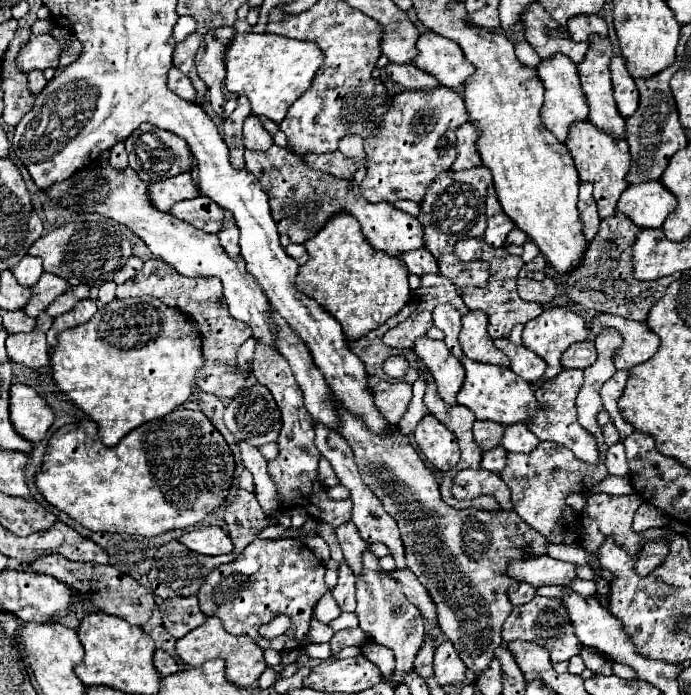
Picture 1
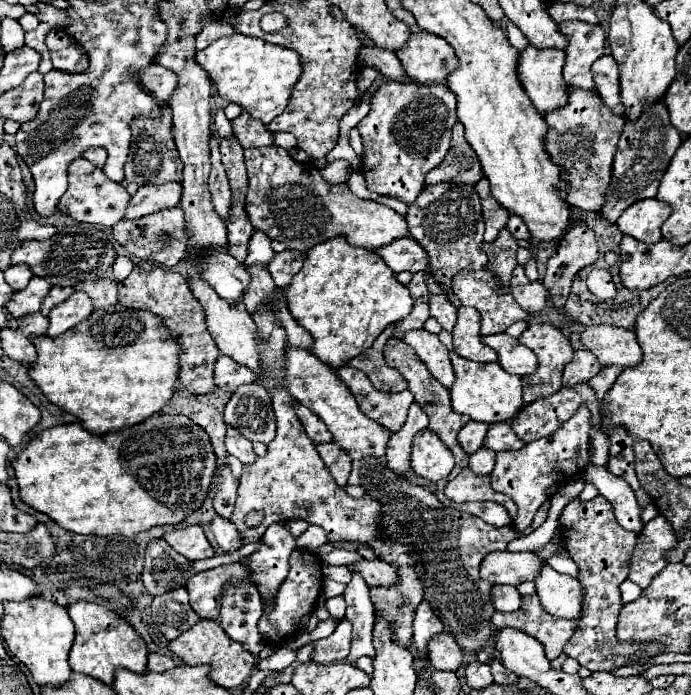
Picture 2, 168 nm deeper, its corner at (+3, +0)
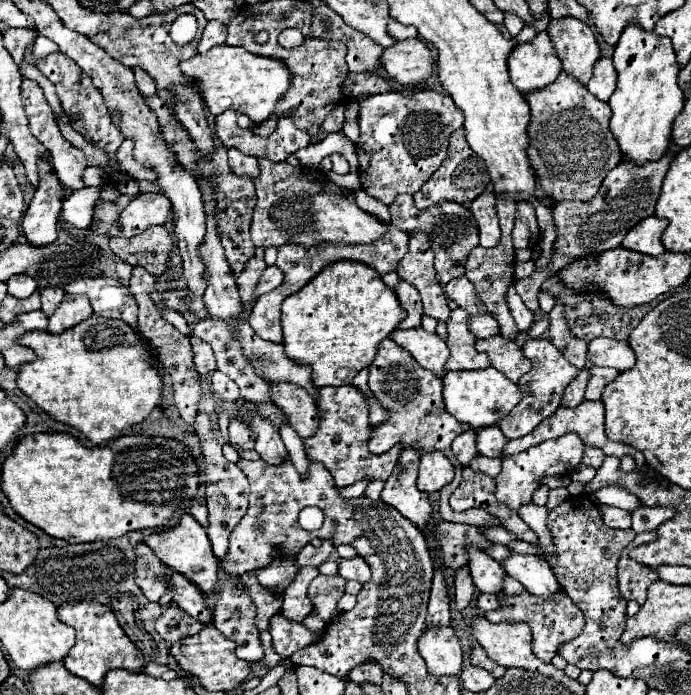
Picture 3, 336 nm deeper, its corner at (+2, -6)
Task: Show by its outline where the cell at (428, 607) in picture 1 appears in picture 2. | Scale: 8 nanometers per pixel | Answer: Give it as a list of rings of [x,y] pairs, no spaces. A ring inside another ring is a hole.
[[[361,560],[351,564],[349,570],[357,570],[359,574],[363,574],[369,586],[391,588],[399,584],[399,572],[395,570],[393,564],[387,564],[385,560]]]

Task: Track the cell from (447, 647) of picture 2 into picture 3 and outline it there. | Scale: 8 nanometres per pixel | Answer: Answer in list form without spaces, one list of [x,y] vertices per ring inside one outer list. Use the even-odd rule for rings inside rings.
[[[452,626],[426,628],[418,638],[418,650],[424,656],[432,676],[456,676],[462,670],[462,648]]]

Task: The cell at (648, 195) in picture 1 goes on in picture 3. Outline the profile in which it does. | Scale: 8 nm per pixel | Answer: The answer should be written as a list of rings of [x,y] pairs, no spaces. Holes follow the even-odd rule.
[[[656,216],[644,218],[640,224],[636,224],[624,238],[622,246],[626,246],[628,250],[640,252],[640,254],[648,254],[648,256],[660,256],[666,252],[666,248],[662,246],[662,232],[666,230],[666,220],[660,220]]]

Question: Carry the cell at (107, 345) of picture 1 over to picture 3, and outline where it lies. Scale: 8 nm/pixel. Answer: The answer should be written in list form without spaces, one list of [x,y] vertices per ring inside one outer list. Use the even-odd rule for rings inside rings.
[[[90,316],[58,336],[26,332],[20,344],[34,350],[36,360],[20,366],[18,388],[52,420],[76,428],[96,446],[140,424],[160,404],[162,374],[150,366],[146,342],[120,320]]]

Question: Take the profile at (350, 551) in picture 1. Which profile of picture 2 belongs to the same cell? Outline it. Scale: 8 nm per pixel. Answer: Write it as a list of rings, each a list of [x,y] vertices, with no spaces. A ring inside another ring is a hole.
[[[353,572],[351,582],[345,588],[345,602],[347,602],[347,614],[345,618],[353,624],[353,644],[351,652],[345,658],[349,664],[353,664],[359,656],[375,656],[375,648],[371,644],[373,636],[373,620],[375,610],[369,596],[367,582],[359,576],[359,572]]]

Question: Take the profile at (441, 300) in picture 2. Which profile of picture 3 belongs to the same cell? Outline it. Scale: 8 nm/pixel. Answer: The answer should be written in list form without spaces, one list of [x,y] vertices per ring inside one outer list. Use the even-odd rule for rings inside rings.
[[[412,232],[408,240],[408,254],[400,260],[396,274],[418,290],[422,298],[424,314],[442,322],[448,320],[450,308],[446,304],[444,290],[436,278],[434,252],[424,232]]]

